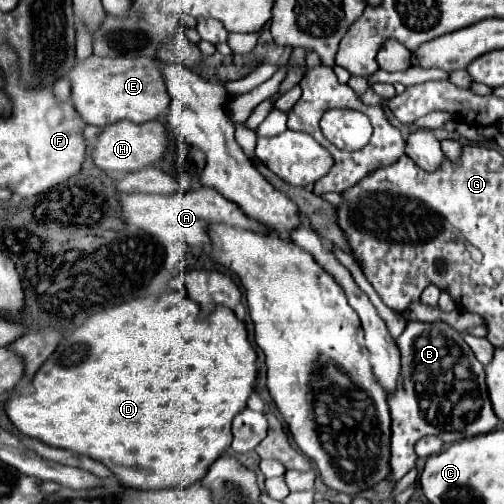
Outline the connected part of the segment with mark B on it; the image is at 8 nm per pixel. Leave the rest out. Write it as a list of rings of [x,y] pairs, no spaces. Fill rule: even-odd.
[[[409,320],[403,334],[397,338],[397,346],[401,352],[401,374],[397,378],[397,386],[387,394],[391,420],[393,420],[393,436],[391,436],[391,476],[399,480],[409,468],[415,466],[415,442],[427,434],[437,432],[453,432],[453,442],[471,438],[483,432],[493,430],[499,424],[489,400],[489,390],[485,382],[485,368],[475,358],[469,344],[463,340],[463,334],[451,328],[445,322],[413,322]]]

